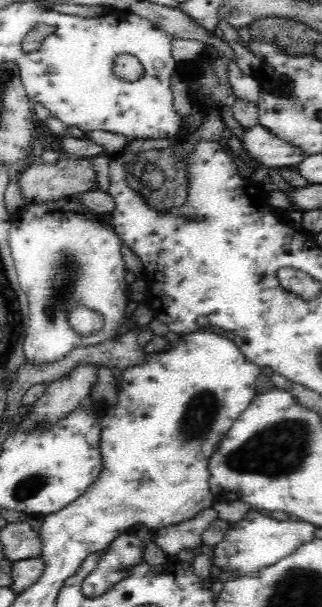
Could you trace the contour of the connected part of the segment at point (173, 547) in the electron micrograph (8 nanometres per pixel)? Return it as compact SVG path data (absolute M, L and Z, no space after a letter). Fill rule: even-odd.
M213 507L205 509L200 515L192 519L157 531L158 542L155 545L163 549L170 557L175 557L183 549L195 552L203 545L201 534L217 519L218 514Z

